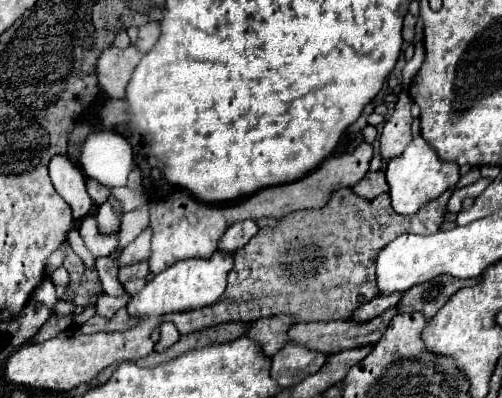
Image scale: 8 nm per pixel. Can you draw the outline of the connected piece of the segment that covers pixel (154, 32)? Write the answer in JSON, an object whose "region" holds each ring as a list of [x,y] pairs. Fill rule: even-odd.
{"region":[[[158,22],[146,24],[146,26],[138,28],[138,42],[134,46],[138,46],[138,50],[142,50],[142,52],[148,52],[158,42],[158,38],[160,38],[160,24]]]}

